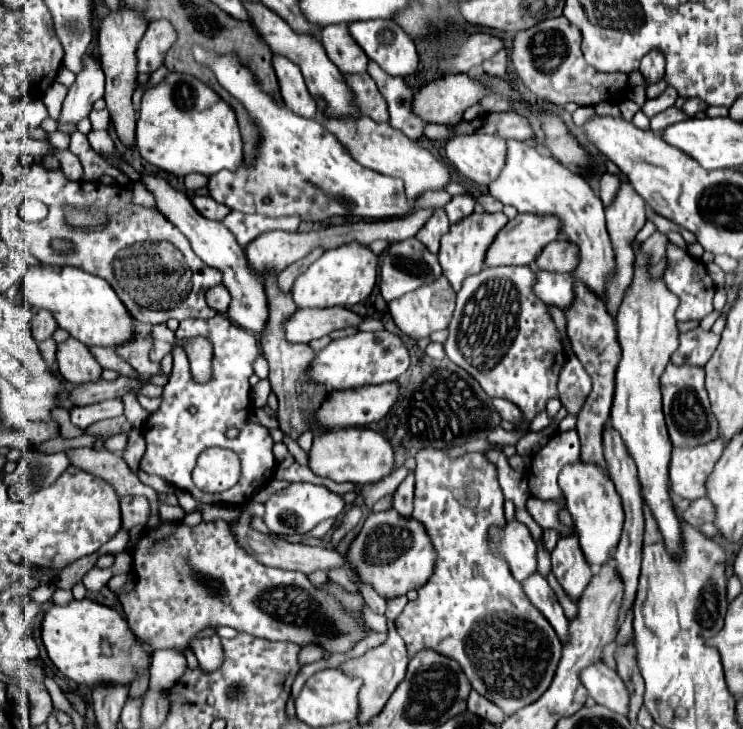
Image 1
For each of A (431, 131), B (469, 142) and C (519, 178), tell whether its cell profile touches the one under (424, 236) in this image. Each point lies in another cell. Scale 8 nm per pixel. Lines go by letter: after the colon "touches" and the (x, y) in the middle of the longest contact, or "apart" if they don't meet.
A: apart
B: apart
C: apart

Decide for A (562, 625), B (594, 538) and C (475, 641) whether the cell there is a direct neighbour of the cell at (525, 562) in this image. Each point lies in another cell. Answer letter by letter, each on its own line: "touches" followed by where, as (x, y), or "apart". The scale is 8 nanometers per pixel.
A: touches (529, 576)
B: apart
C: touches (508, 567)

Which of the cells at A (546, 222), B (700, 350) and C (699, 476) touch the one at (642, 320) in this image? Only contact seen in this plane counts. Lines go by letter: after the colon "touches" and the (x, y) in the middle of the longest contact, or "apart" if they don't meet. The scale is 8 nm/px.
A: apart
B: touches (676, 347)
C: touches (668, 474)

